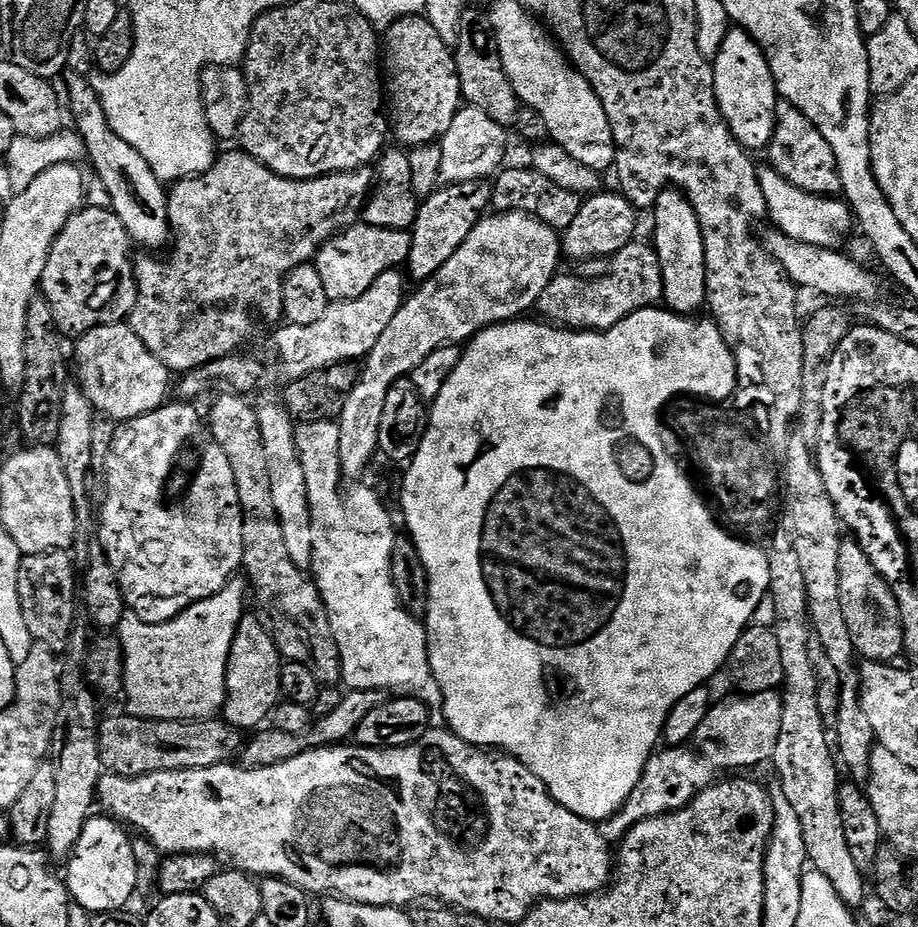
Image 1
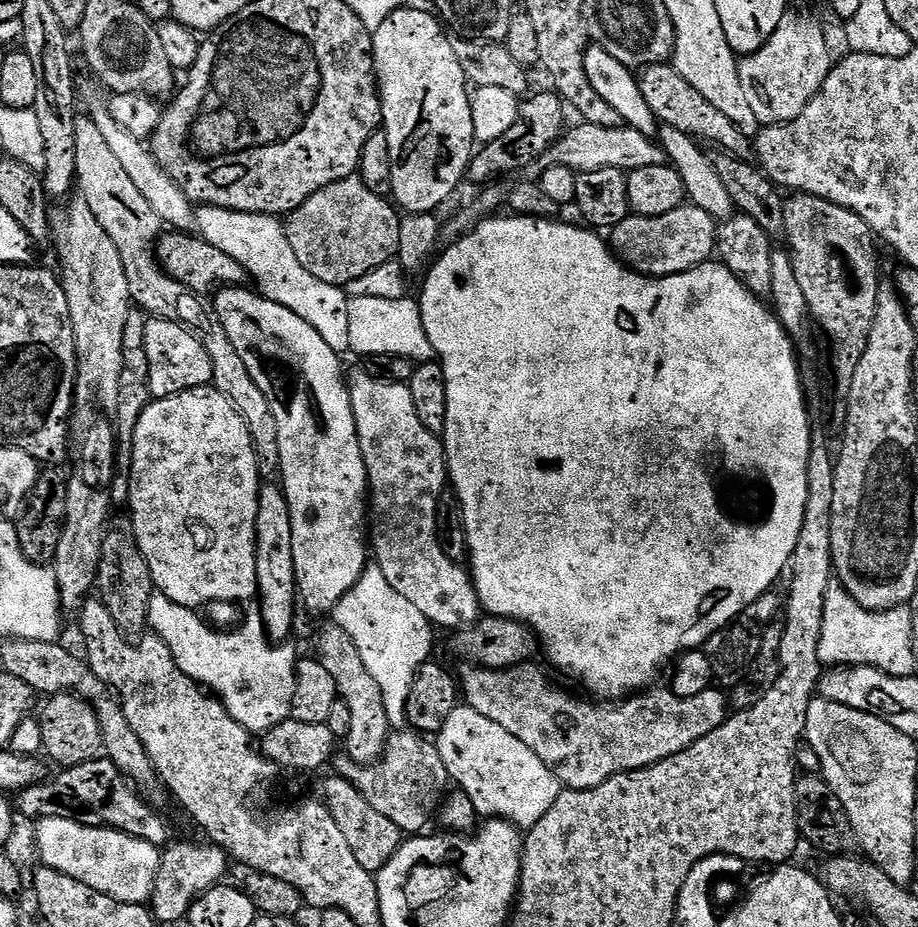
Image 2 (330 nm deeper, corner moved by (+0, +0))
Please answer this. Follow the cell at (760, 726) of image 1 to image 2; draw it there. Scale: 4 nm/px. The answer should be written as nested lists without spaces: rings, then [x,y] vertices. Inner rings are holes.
[[[529,662],[502,670],[464,666],[458,672],[458,683],[465,705],[483,717],[498,722],[507,733],[514,734],[519,741],[530,746],[530,750],[534,750],[534,754],[538,754],[538,758],[550,766],[565,789],[597,788],[618,774],[649,768],[674,754],[682,754],[682,750],[694,746],[698,738],[706,738],[706,734],[718,730],[718,726],[727,722],[730,715],[729,693],[716,686],[706,689],[702,694],[694,694],[694,698],[681,698],[672,692],[671,687],[656,686],[619,702],[597,702],[592,698],[583,700],[580,696],[567,696],[558,685],[548,681],[549,669],[539,668],[538,665]]]

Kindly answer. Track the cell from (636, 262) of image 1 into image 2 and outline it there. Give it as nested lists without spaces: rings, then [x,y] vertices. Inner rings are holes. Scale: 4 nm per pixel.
[[[686,202],[678,210],[670,210],[670,214],[661,216],[630,214],[617,228],[611,229],[610,247],[620,257],[622,263],[627,264],[634,272],[641,272],[644,276],[661,277],[682,274],[713,259],[718,248],[718,222],[706,210],[702,210],[691,202]]]

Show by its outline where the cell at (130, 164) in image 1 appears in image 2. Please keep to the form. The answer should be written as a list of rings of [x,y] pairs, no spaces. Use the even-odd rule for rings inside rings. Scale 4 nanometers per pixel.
[[[251,287],[221,288],[215,296],[214,311],[218,322],[222,322],[230,346],[238,350],[258,390],[266,394],[274,422],[278,422],[278,476],[290,506],[290,522],[294,526],[294,574],[299,603],[303,607],[305,604],[312,612],[331,613],[336,603],[355,587],[370,563],[370,544],[366,539],[368,471],[358,442],[346,371],[340,365],[341,353],[330,350],[330,346],[322,342],[322,334],[318,334],[310,322],[302,322],[294,310],[270,302]]]

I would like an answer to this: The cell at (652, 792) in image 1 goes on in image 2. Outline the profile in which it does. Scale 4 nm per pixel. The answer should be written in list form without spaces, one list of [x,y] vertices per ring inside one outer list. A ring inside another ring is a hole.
[[[461,704],[450,714],[449,721],[436,734],[436,748],[446,766],[451,781],[464,792],[477,811],[479,817],[485,819],[507,820],[521,830],[533,828],[546,815],[546,810],[558,802],[562,785],[558,777],[552,773],[550,766],[530,750],[524,742],[509,734],[498,722],[485,718],[472,707]]]

